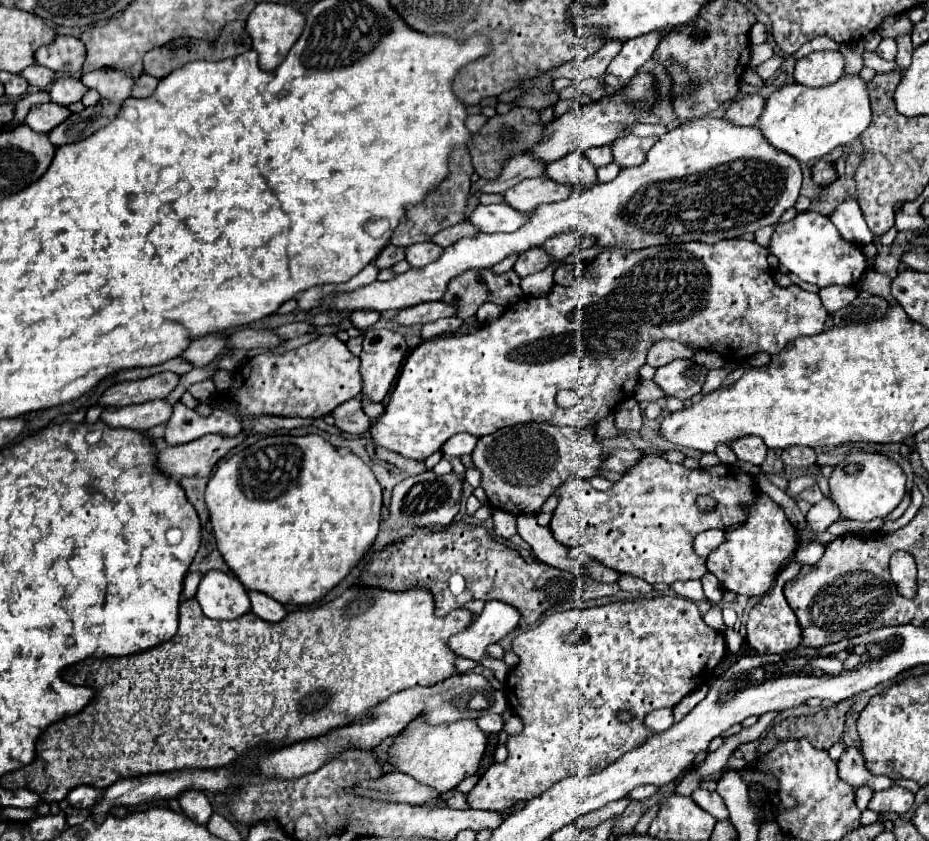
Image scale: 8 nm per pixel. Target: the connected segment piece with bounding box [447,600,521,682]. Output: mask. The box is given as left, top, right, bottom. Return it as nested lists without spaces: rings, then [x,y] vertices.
[[[497,600],[495,602],[487,602],[483,612],[471,622],[471,626],[467,626],[463,632],[457,632],[455,636],[451,636],[447,646],[451,646],[451,652],[455,652],[455,656],[463,656],[463,658],[475,660],[477,664],[493,670],[497,680],[505,682],[509,666],[505,662],[493,662],[493,658],[487,654],[487,646],[499,642],[503,636],[507,636],[511,630],[515,630],[517,624],[519,624],[519,618],[521,618],[521,614],[515,612],[515,608],[509,606],[509,604],[503,604],[503,602],[497,602]]]

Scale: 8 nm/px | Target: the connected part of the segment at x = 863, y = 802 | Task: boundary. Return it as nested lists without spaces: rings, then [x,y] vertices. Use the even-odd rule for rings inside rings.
[[[861,786],[855,790],[855,804],[859,810],[865,810],[867,804],[869,804],[869,798],[873,796],[873,790],[867,788],[867,786]]]

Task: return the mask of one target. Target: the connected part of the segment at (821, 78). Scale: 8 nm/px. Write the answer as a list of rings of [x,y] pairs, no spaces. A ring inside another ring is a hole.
[[[825,50],[825,52],[811,52],[809,56],[801,58],[795,64],[795,82],[819,88],[829,86],[841,78],[845,68],[845,58],[841,52]]]

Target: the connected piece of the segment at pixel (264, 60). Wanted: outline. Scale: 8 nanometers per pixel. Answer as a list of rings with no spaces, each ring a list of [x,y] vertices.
[[[259,2],[253,8],[253,12],[251,12],[249,20],[247,20],[247,32],[251,34],[253,50],[257,50],[257,54],[259,54],[259,66],[263,70],[277,68],[285,60],[291,46],[301,36],[303,28],[305,28],[305,16],[301,12],[297,12],[293,6],[273,4],[273,2]]]

